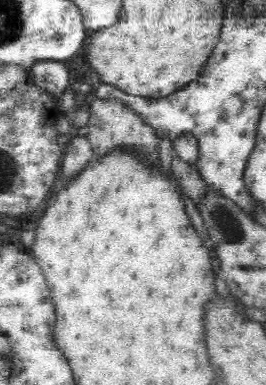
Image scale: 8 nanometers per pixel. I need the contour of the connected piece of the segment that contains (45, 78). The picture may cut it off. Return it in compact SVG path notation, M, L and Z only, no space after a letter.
M62 62L37 64L30 73L33 83L45 90L55 101L59 101L70 84L68 68Z

